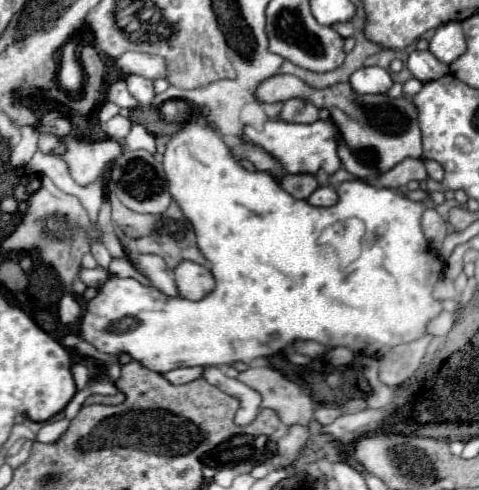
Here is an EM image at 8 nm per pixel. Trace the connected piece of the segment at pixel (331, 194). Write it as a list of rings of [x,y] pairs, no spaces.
[[[330,185],[318,187],[318,189],[308,197],[308,203],[314,205],[314,207],[332,207],[334,203],[338,203],[336,189],[330,187]]]

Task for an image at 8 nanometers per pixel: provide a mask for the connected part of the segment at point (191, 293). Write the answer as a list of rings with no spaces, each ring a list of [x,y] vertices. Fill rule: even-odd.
[[[182,261],[174,269],[174,279],[180,295],[190,301],[200,301],[214,289],[214,279],[210,269],[196,265],[192,261]]]

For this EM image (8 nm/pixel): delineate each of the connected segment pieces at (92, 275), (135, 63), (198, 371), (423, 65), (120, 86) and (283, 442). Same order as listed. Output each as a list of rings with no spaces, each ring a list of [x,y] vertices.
[[[96,267],[96,269],[88,269],[88,271],[80,271],[78,277],[80,277],[80,281],[86,283],[88,287],[98,289],[98,287],[110,277],[110,273],[108,273],[106,269],[102,269],[102,267]]]
[[[124,53],[116,59],[116,65],[124,73],[136,73],[146,79],[166,79],[166,59],[160,55],[148,55],[148,53]]]
[[[188,367],[188,369],[168,371],[164,377],[166,377],[170,383],[182,385],[182,383],[190,383],[190,381],[194,381],[194,379],[202,379],[202,373],[204,373],[204,367]]]
[[[412,51],[408,57],[408,69],[422,83],[438,79],[450,71],[448,65],[442,65],[430,51]]]
[[[122,79],[106,85],[106,101],[116,103],[118,107],[130,107],[130,109],[138,105],[138,101],[126,89],[126,81],[122,81]]]
[[[302,425],[288,427],[288,433],[278,441],[278,453],[272,457],[272,463],[280,465],[280,467],[288,465],[292,461],[292,457],[296,455],[296,451],[300,447],[304,447],[308,435],[310,435],[308,427],[302,427]]]

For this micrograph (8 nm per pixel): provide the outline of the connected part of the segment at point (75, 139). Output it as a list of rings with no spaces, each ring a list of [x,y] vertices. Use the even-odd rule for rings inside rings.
[[[40,133],[38,149],[44,155],[60,157],[66,163],[72,179],[78,185],[86,185],[92,183],[106,169],[108,163],[122,155],[124,143],[114,137],[80,139],[78,135],[58,137],[54,133]],[[58,147],[64,147],[64,151],[54,153]]]

